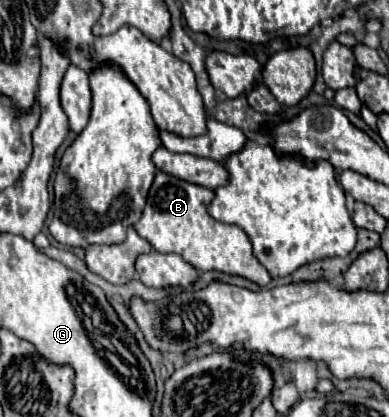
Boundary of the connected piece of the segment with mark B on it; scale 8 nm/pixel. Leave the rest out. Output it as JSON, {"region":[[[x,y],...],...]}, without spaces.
{"region":[[[159,171],[149,189],[143,217],[135,223],[135,231],[145,237],[157,253],[177,253],[197,271],[221,271],[227,275],[245,277],[259,287],[267,287],[271,277],[255,259],[249,237],[235,225],[215,221],[207,213],[207,205],[211,199],[211,189],[181,181]]]}

